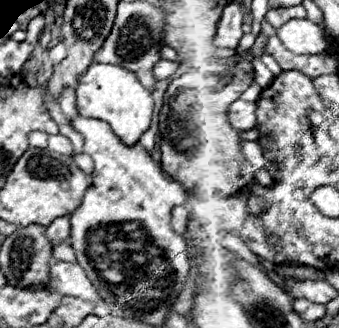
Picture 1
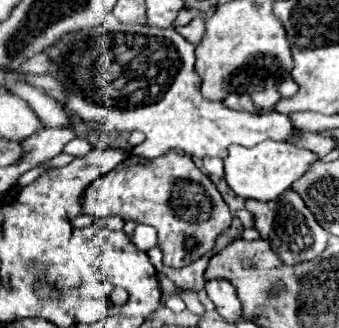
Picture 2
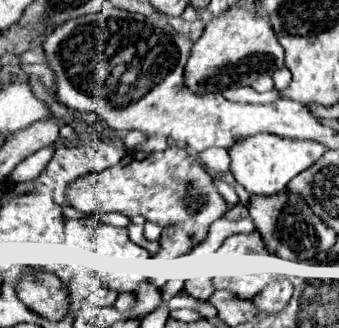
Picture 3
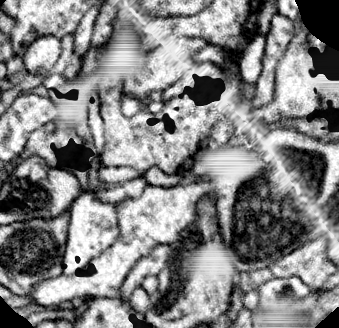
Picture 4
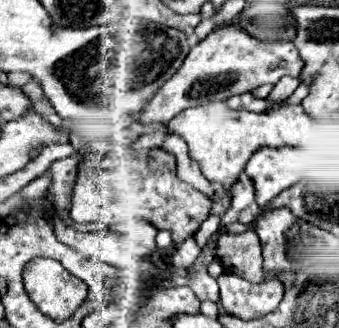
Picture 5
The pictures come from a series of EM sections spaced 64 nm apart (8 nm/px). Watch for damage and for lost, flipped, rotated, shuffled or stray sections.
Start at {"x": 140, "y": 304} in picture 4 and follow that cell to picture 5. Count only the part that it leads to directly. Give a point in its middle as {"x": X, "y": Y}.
{"x": 287, "y": 87}

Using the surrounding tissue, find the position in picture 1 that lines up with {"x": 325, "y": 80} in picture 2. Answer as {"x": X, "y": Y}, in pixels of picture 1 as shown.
{"x": 11, "y": 116}

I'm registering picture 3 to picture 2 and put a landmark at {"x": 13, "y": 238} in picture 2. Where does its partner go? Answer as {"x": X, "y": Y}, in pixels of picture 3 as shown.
{"x": 5, "y": 226}

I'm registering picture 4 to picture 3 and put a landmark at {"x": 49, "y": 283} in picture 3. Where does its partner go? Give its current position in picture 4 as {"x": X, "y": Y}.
{"x": 180, "y": 0}

